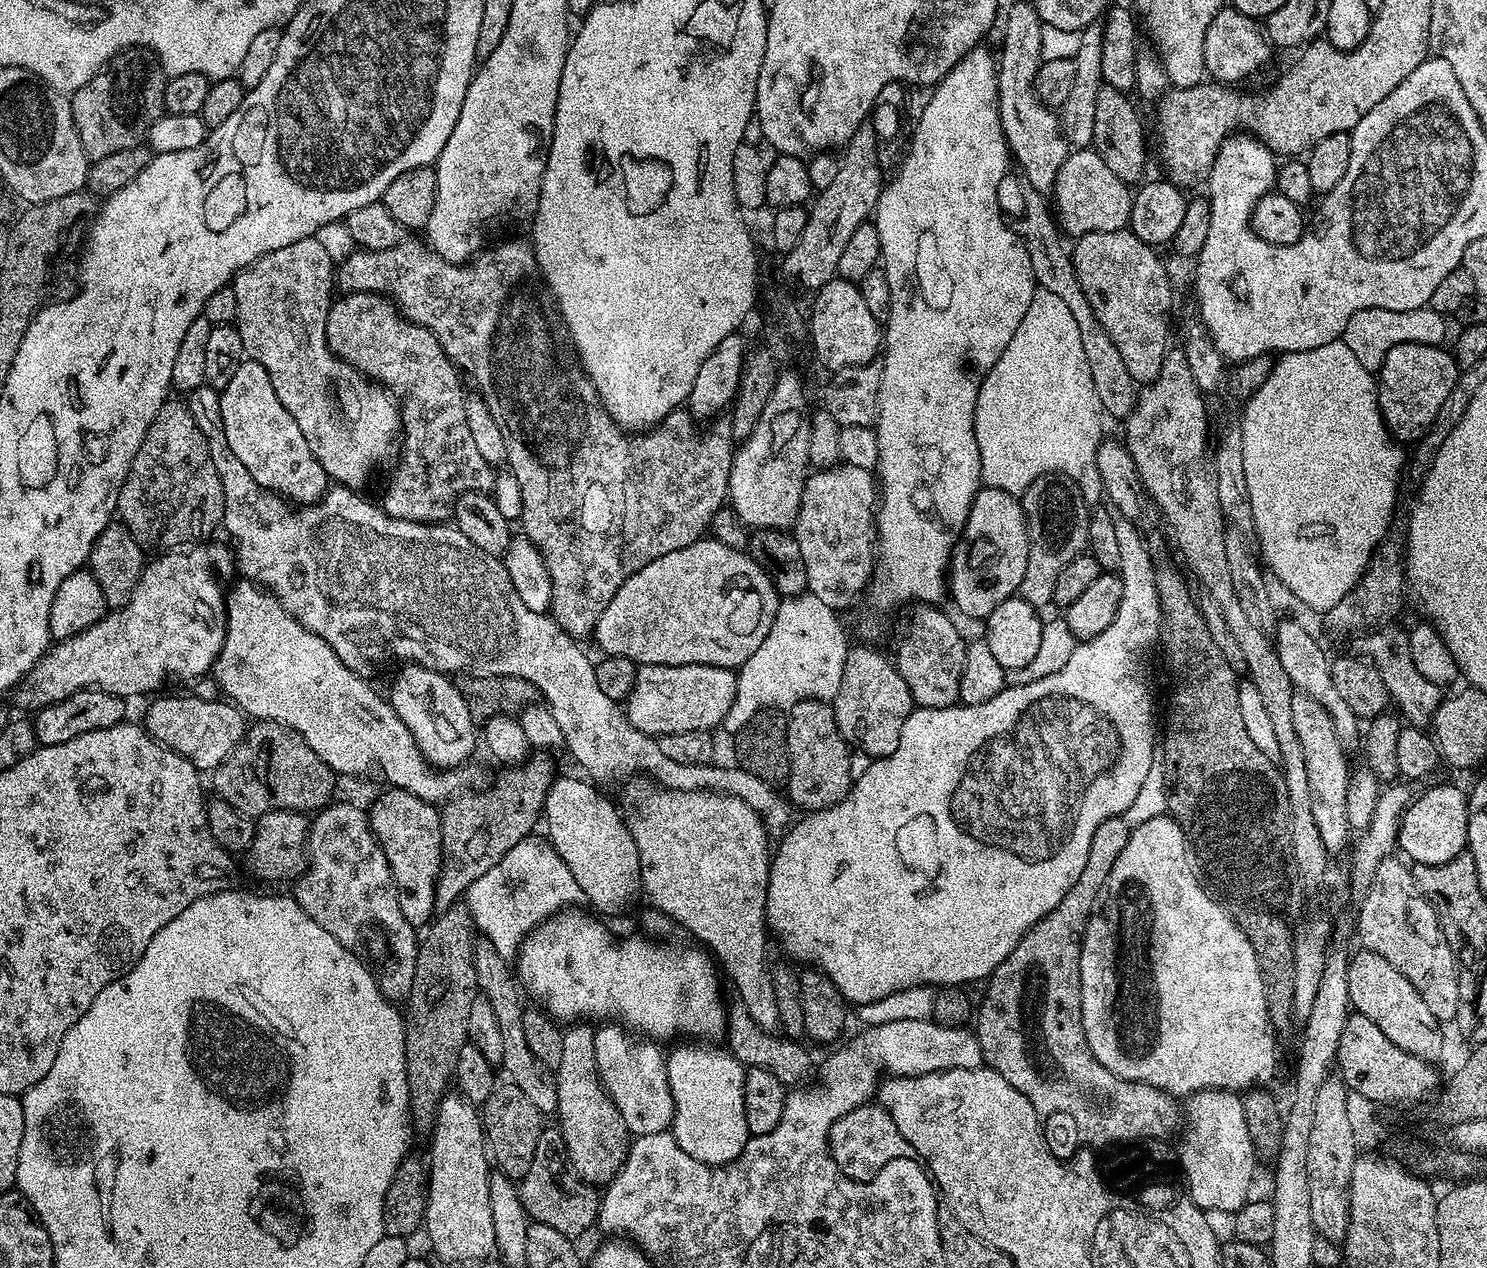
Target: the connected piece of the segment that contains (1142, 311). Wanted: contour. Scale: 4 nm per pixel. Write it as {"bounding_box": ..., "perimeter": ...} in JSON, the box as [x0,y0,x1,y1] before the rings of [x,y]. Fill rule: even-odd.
{"bounding_box":[1071,228,1172,385],"perimeter":[[[1128,228],[1091,232],[1079,237],[1071,250],[1082,294],[1086,294],[1086,302],[1094,306],[1098,322],[1106,326],[1106,334],[1118,346],[1126,370],[1130,370],[1137,385],[1156,380],[1164,355],[1170,351],[1167,312],[1172,300],[1170,278],[1157,251]]]}

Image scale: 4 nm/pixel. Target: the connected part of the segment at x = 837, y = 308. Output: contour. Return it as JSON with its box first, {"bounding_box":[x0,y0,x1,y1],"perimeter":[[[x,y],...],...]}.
{"bounding_box":[810,278,882,370],"perimeter":[[[833,278],[826,282],[826,286],[819,288],[815,296],[812,314],[810,312],[810,347],[816,351],[817,358],[828,367],[828,370],[873,363],[882,348],[882,324],[874,318],[874,314],[870,314],[859,287],[851,280]]]}

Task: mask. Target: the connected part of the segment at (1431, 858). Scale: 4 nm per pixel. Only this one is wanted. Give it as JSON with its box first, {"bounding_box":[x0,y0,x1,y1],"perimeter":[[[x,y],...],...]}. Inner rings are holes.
{"bounding_box":[1399,784,1468,864],"perimeter":[[[1436,784],[1417,795],[1400,818],[1399,851],[1412,864],[1450,862],[1468,846],[1468,797],[1465,789],[1452,784]]]}

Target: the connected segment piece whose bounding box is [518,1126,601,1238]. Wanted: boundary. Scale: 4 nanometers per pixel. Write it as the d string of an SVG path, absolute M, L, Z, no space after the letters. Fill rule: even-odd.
M545 1127L538 1138L538 1146L534 1146L534 1162L530 1162L530 1170L526 1170L518 1187L522 1206L535 1223L551 1226L558 1234L579 1238L597 1223L601 1193L572 1171L566 1163L567 1154L559 1127Z

